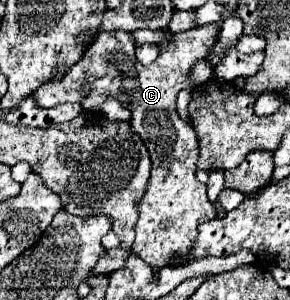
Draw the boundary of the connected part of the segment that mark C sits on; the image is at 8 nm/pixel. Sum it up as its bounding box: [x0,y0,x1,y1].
[33,24,217,278]

